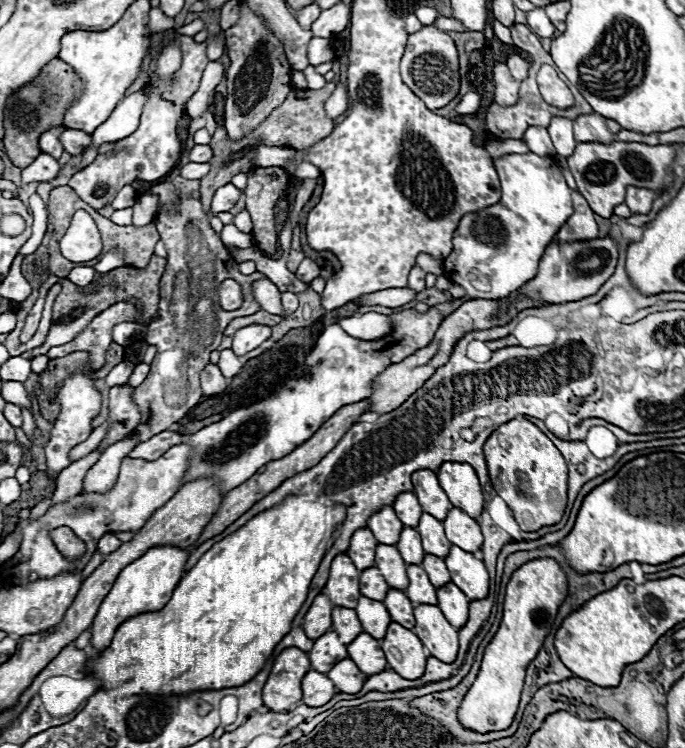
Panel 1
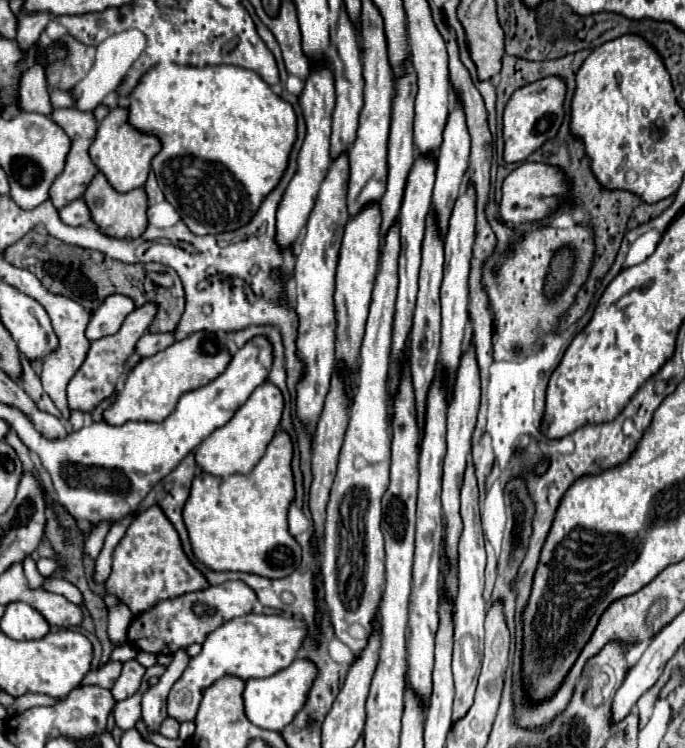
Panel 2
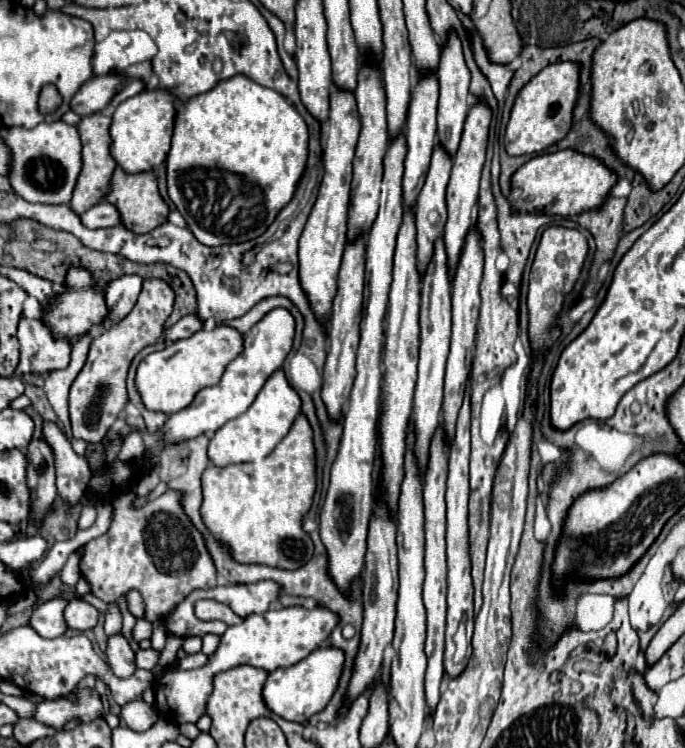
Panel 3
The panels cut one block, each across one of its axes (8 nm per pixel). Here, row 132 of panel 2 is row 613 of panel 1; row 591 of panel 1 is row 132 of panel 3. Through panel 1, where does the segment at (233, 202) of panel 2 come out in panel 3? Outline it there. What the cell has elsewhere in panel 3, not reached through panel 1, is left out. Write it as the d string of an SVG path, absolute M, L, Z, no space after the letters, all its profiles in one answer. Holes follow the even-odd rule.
M234 76L230 80L220 82L216 88L212 88L210 92L196 96L192 100L188 100L186 104L182 104L182 108L176 114L176 126L174 126L174 138L172 138L172 150L168 152L168 196L170 200L176 204L178 212L184 216L188 228L192 230L192 234L196 236L198 242L202 242L204 246L222 246L222 244L240 244L240 242L248 242L254 240L258 236L262 236L266 232L266 228L276 220L278 212L294 198L298 182L302 178L302 172L306 170L306 162L308 162L308 136L306 136L306 122L302 120L302 116L296 112L296 108L276 90L264 88L256 82L252 82L246 76Z

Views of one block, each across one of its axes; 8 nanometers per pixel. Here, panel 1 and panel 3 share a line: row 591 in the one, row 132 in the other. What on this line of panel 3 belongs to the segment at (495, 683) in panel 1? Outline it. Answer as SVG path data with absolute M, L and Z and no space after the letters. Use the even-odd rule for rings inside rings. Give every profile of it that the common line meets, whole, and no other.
M562 62L562 64L550 64L550 68L544 68L522 88L518 94L508 126L506 126L506 152L510 156L522 156L522 154L536 154L544 148L556 144L566 136L570 130L570 116L574 110L574 104L580 96L580 66L574 62Z

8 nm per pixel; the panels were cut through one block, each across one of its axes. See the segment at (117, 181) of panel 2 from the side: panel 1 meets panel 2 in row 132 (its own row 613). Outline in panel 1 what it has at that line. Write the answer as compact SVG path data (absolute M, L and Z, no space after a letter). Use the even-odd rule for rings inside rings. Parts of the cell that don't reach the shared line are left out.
M156 546L144 552L138 560L134 560L120 572L110 594L100 604L100 610L94 616L94 622L90 628L92 632L90 646L94 648L96 654L104 652L110 646L110 640L122 622L144 612L158 612L168 604L170 592L174 592L178 580L182 578L184 562L188 560L188 556L190 556L190 550L180 550L174 546Z

